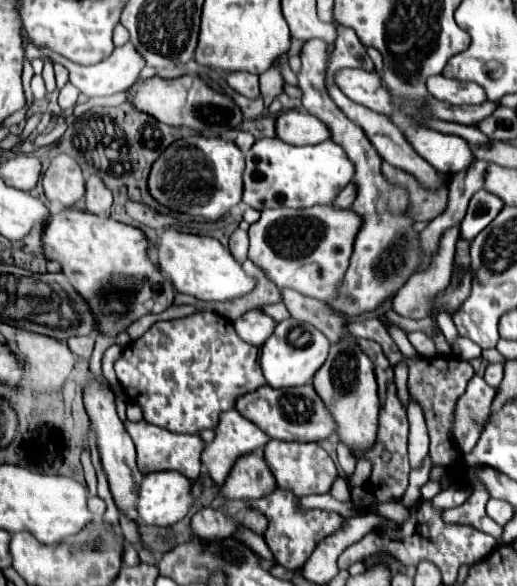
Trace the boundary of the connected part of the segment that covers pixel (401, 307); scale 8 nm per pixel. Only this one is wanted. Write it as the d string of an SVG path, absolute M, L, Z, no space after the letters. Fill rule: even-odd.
M456 223L454 227L446 229L442 235L440 235L440 241L438 241L438 251L432 255L430 259L430 265L420 271L418 275L410 277L406 287L402 287L402 291L398 291L398 295L394 297L392 301L392 309L402 315L402 317L412 317L412 319L424 319L430 315L430 301L436 293L440 293L442 289L448 287L450 283L450 275L452 275L452 261L454 261L454 247L456 247L456 241L460 237L460 223Z

